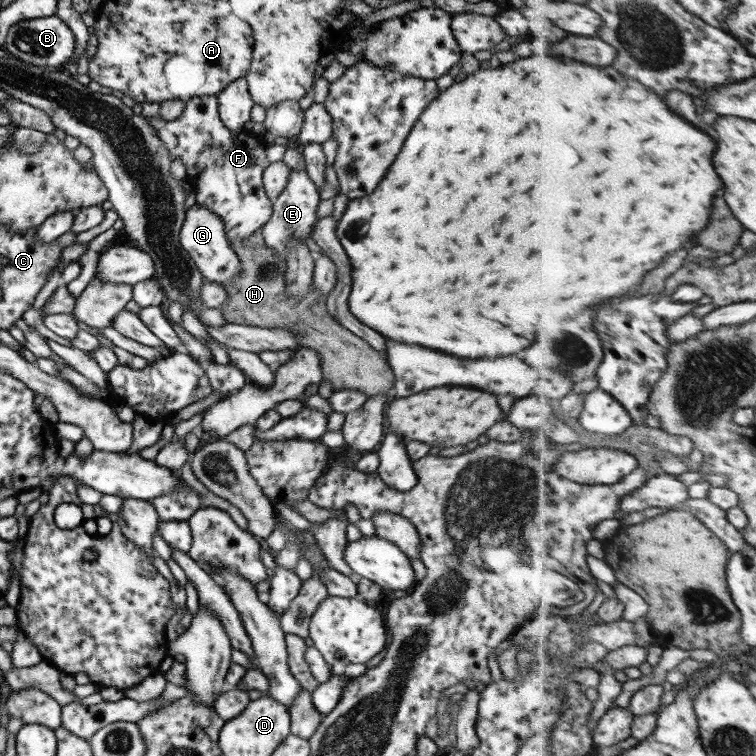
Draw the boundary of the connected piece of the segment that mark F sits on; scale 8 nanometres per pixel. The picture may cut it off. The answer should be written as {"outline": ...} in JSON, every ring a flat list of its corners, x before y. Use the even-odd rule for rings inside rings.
{"outline":[[216,95,193,97,184,102,184,107,179,117,167,121,158,116,146,118,153,130,157,131,157,138,161,139,163,147,167,147,171,160,178,158,185,166,185,179,195,191,196,202,216,216,221,218,225,236,229,242,240,242,253,231,263,227,272,214,272,202,265,197,262,188,262,172,269,164,265,156,266,144,261,141,258,134,245,129,227,130,217,112]]}

